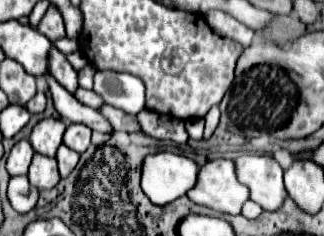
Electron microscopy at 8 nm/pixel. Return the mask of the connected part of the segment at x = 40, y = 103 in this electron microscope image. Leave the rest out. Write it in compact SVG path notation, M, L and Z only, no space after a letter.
M42 86L38 88L36 96L26 104L26 108L28 108L30 114L40 114L40 112L44 112L44 108L46 108L46 94L44 94L44 88L42 88Z

